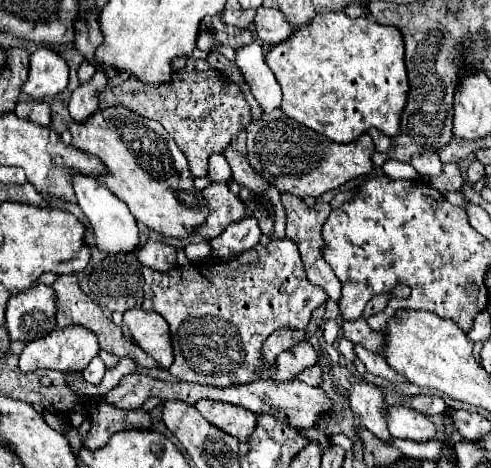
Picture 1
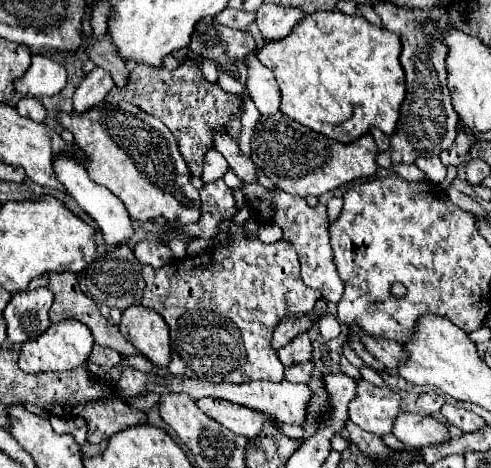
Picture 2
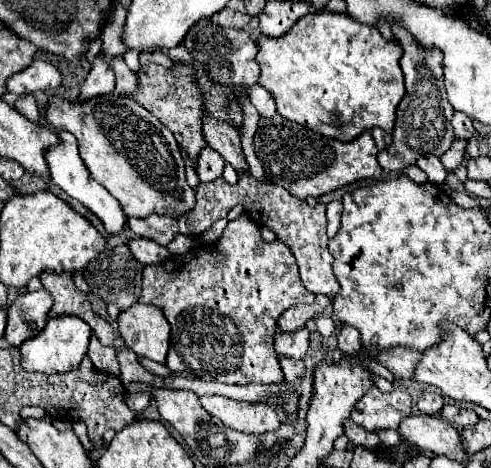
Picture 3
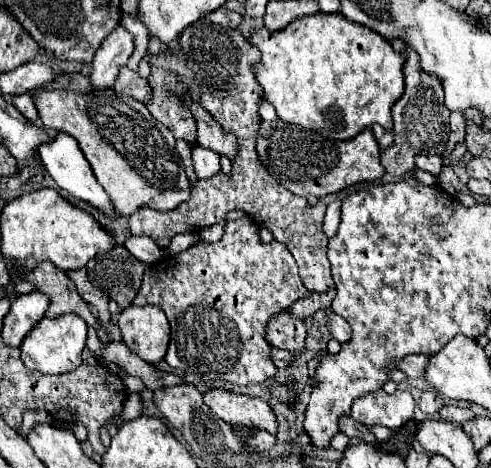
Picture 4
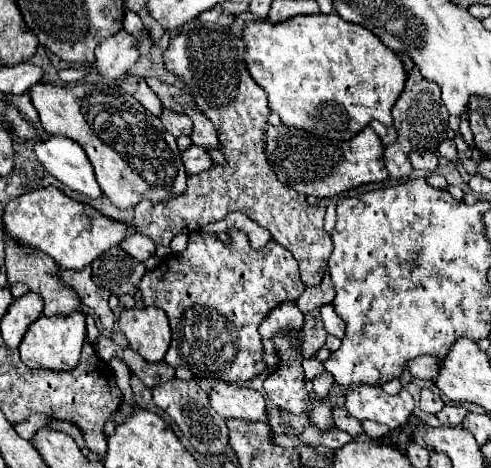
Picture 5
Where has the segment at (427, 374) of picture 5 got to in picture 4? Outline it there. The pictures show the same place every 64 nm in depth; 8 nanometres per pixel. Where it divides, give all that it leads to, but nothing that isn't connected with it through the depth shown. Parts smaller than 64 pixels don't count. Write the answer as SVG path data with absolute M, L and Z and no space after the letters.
M414 354L406 356L400 360L398 368L408 376L408 378L424 378L424 372L428 368L428 356L426 354Z

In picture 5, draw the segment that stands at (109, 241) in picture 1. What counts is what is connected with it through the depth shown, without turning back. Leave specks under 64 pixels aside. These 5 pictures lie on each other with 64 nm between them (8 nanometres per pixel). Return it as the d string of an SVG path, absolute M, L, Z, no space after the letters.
M64 136L38 140L34 144L34 154L52 176L56 176L72 190L78 190L92 198L102 194L86 152L74 140Z

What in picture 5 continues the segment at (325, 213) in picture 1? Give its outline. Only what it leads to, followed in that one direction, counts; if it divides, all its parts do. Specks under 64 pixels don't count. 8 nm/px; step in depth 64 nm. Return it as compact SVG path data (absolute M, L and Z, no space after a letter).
M190 20L170 40L170 46L164 50L164 68L170 74L174 74L176 78L180 78L190 88L190 92L196 100L196 108L200 108L200 112L204 112L204 116L208 116L208 120L212 120L212 124L216 126L220 152L224 154L226 164L212 164L212 168L208 172L190 174L186 192L182 192L180 196L174 196L172 200L162 200L160 204L142 200L134 210L136 214L134 214L132 224L136 226L136 232L152 238L160 246L168 246L172 242L172 238L180 232L196 232L210 222L224 220L232 212L242 212L248 218L252 218L258 226L266 228L272 234L272 240L276 240L280 246L284 246L286 250L290 250L294 254L294 258L300 264L302 282L306 286L312 286L312 284L320 282L322 272L324 272L330 252L332 252L330 234L322 226L324 224L324 208L310 206L306 202L306 196L298 194L292 188L288 188L286 184L282 184L276 178L274 168L268 164L266 144L264 144L264 132L266 132L266 124L268 124L268 116L270 116L268 96L250 78L242 54L244 54L244 42L240 36L232 34L224 26L216 26L216 24L208 26L208 24L202 24L200 20Z

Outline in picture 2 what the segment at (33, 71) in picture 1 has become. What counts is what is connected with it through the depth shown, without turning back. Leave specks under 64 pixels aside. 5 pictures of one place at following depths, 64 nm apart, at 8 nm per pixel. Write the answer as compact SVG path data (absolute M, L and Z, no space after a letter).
M34 56L28 72L16 80L14 90L22 96L52 96L66 86L66 70L46 56Z

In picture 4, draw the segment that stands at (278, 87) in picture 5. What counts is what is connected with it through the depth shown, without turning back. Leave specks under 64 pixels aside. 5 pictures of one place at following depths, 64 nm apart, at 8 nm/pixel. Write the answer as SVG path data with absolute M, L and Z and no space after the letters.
M318 12L292 20L292 24L280 32L268 32L264 26L252 28L248 40L262 52L260 62L252 64L252 70L256 70L256 80L264 88L264 98L276 108L280 120L322 132L332 140L350 140L372 124L392 130L390 108L404 92L404 58L370 28L350 22L338 12Z

